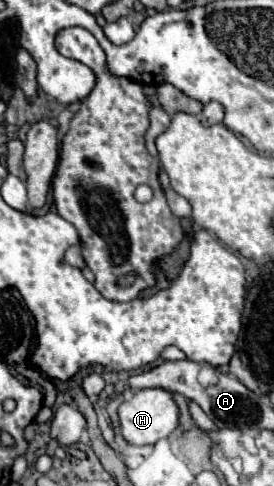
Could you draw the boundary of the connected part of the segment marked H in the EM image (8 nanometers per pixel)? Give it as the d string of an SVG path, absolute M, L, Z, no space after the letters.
M163 388L137 390L119 406L121 432L129 444L155 444L161 438L167 438L179 426L179 406L173 400L173 394Z

